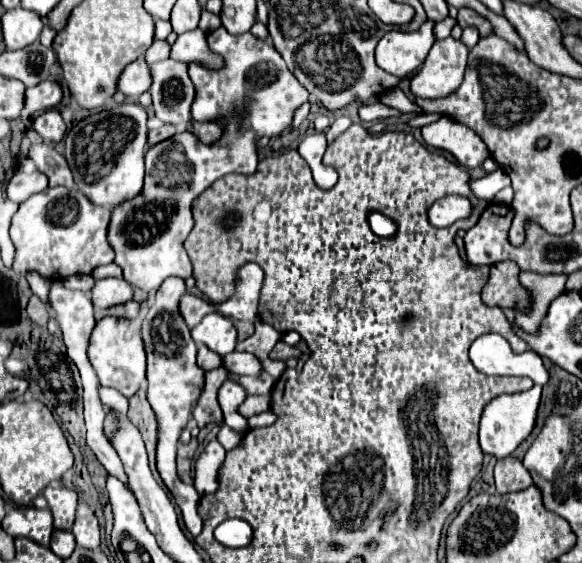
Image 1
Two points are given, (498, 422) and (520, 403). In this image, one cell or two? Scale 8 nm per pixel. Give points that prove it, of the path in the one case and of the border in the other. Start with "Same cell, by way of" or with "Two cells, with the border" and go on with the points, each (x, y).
Same cell, by way of (510, 415)

